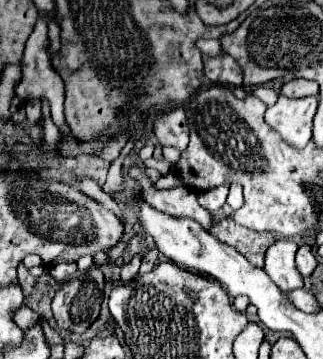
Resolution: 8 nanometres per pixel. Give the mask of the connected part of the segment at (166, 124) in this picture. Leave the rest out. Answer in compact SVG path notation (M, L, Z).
M182 107L166 113L154 123L154 133L164 147L176 147L184 151L188 147L188 119Z

